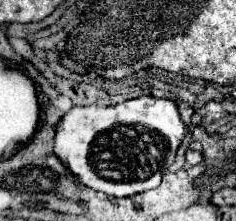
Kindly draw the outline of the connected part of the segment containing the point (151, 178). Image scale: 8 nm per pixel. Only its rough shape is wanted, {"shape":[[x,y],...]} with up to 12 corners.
{"shape":[[173,99],[73,107],[55,153],[109,197],[159,187],[189,129]]}

